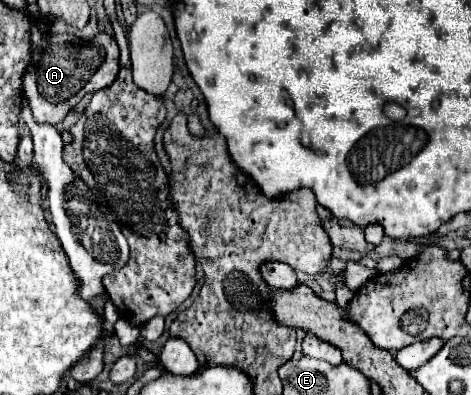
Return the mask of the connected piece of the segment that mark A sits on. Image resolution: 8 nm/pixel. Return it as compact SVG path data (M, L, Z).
M96 34L92 40L80 40L76 36L60 36L60 38L64 38L66 44L48 42L44 46L44 50L40 52L40 56L28 62L28 68L26 68L24 76L22 76L24 98L28 100L28 106L30 106L32 116L34 116L36 122L58 124L84 98L84 94L98 92L100 88L112 84L116 74L118 74L118 44L116 44L116 40L112 36Z

